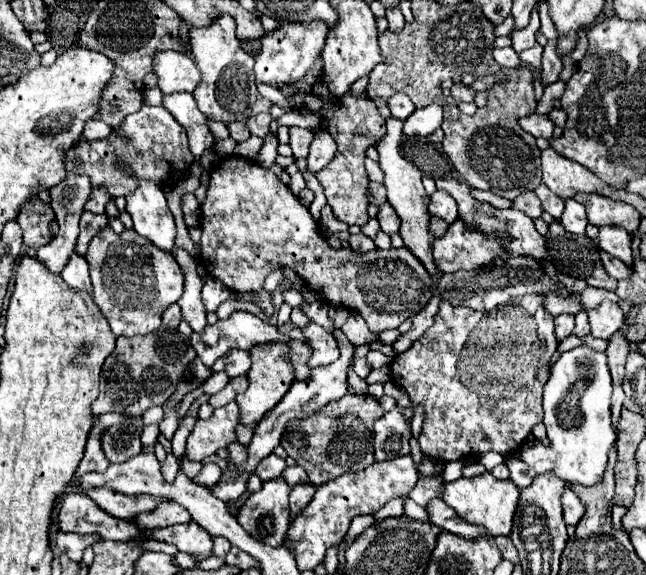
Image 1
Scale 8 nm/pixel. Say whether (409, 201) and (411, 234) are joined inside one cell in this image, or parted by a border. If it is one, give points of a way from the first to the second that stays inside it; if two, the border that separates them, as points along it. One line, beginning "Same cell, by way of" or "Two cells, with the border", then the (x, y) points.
Same cell, by way of (413, 219)

